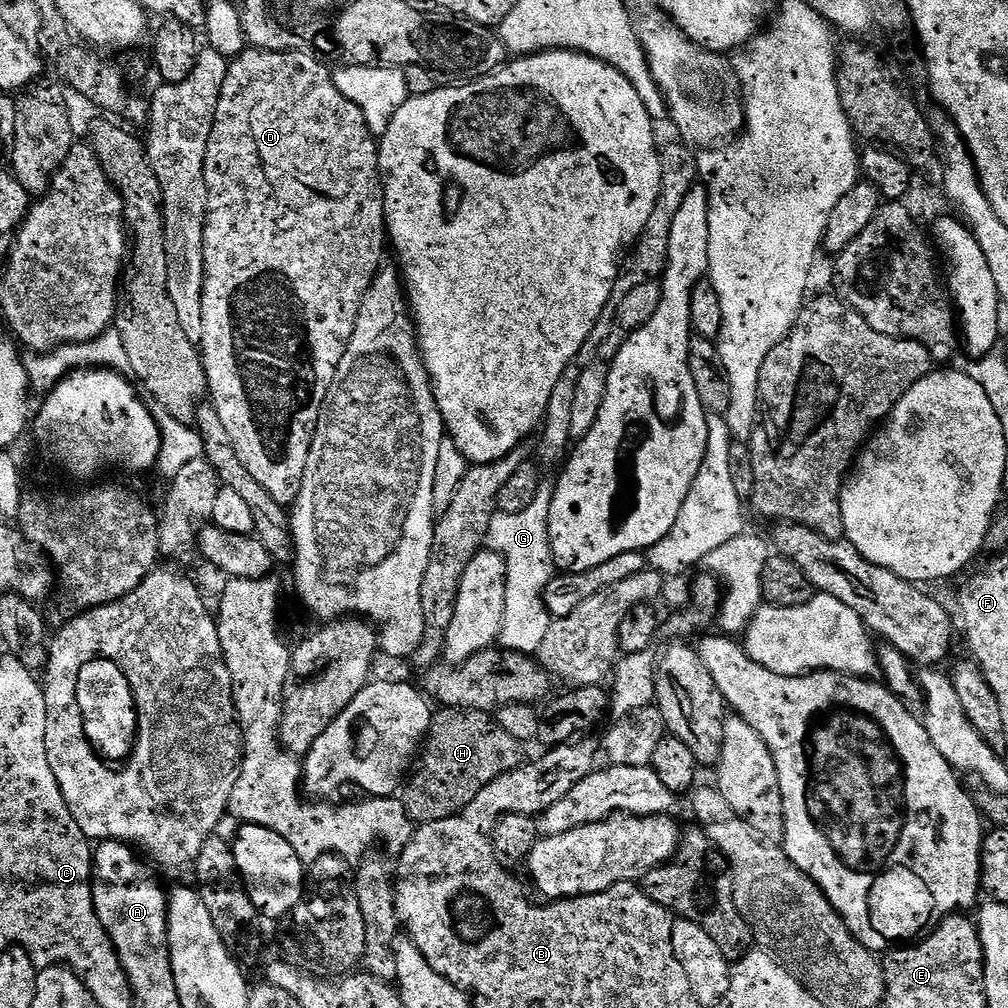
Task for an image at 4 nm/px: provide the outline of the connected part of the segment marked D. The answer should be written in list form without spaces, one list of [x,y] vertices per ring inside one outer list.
[[[248,46],[229,63],[226,82],[222,82],[222,94],[218,98],[218,110],[206,150],[206,186],[208,213],[204,223],[202,338],[198,347],[208,379],[210,402],[218,410],[218,418],[222,418],[226,434],[230,434],[230,442],[234,442],[234,450],[238,450],[242,466],[250,470],[251,476],[273,496],[274,502],[291,506],[296,503],[300,492],[300,480],[310,458],[320,411],[342,362],[342,354],[346,354],[346,346],[354,334],[358,310],[385,263],[384,178],[380,170],[378,140],[372,134],[363,110],[338,90],[333,73],[323,59],[303,50],[271,52],[266,48]]]

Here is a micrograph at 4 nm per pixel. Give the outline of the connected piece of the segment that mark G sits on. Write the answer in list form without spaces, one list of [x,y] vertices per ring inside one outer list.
[[[543,479],[534,502],[518,514],[497,512],[492,516],[488,527],[485,540],[487,549],[503,556],[507,564],[506,614],[503,616],[503,630],[498,641],[505,651],[520,652],[524,655],[537,653],[552,621],[552,617],[545,610],[544,594],[546,586],[556,574],[548,530],[554,488],[555,483],[551,479]]]

